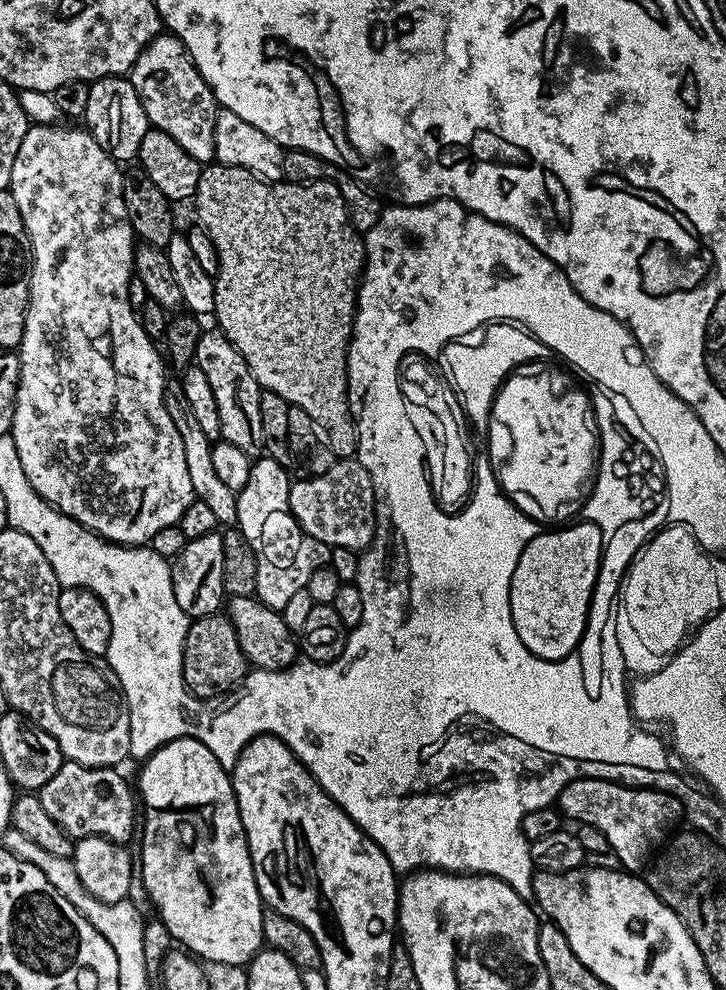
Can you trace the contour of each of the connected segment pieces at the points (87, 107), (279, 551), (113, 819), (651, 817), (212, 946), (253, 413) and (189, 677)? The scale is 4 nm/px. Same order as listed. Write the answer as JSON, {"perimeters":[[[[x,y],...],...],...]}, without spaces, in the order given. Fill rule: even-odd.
{"perimeters":[[[[104,76],[100,80],[91,81],[87,88],[88,97],[84,100],[85,122],[83,121],[87,131],[112,155],[113,160],[135,161],[138,157],[138,146],[142,146],[142,138],[146,138],[150,125],[131,79],[124,76]]],[[[264,454],[251,465],[246,486],[236,497],[236,524],[258,558],[255,597],[277,610],[283,610],[298,590],[307,588],[310,574],[314,574],[316,568],[325,567],[330,560],[328,545],[302,531],[299,522],[292,516],[289,487],[289,469]]],[[[65,762],[58,774],[38,789],[38,795],[42,810],[46,810],[46,814],[50,814],[50,818],[54,818],[54,822],[58,822],[60,829],[70,837],[105,836],[116,844],[127,845],[132,831],[133,836],[137,831],[138,800],[133,785],[131,788],[115,767],[91,768]]],[[[589,776],[565,786],[558,808],[567,819],[569,816],[576,820],[577,825],[598,826],[598,830],[606,834],[609,849],[616,853],[621,865],[633,874],[639,873],[655,857],[661,845],[677,831],[676,823],[684,816],[680,800],[669,792],[657,792],[655,788],[637,788]]],[[[183,736],[177,740],[166,742],[157,752],[148,757],[139,765],[140,768],[140,788],[138,784],[138,800],[142,805],[142,831],[140,836],[140,856],[138,852],[138,876],[144,879],[144,888],[148,891],[148,896],[152,899],[152,904],[156,907],[155,915],[170,930],[173,941],[177,945],[183,946],[193,957],[199,958],[208,964],[239,964],[247,965],[249,960],[256,957],[264,944],[262,934],[262,918],[266,908],[260,898],[260,891],[256,885],[256,875],[252,869],[252,859],[248,849],[248,839],[242,826],[242,818],[238,810],[236,795],[232,789],[232,778],[229,769],[223,768],[210,754],[210,750],[205,744],[197,740],[194,736]]],[[[204,330],[198,338],[194,364],[202,370],[202,374],[206,374],[206,378],[210,381],[210,390],[214,390],[214,403],[218,406],[222,440],[233,443],[248,457],[259,457],[264,452],[262,413],[258,410],[262,389],[254,378],[250,366],[246,366],[246,358],[238,354],[238,350],[230,342],[230,338],[226,338],[224,332]]],[[[227,615],[198,616],[189,623],[184,639],[182,674],[184,685],[202,702],[212,702],[208,700],[226,695],[247,677],[249,671],[248,659],[242,654],[242,646],[238,646],[238,634],[234,634],[234,626]]]]}

